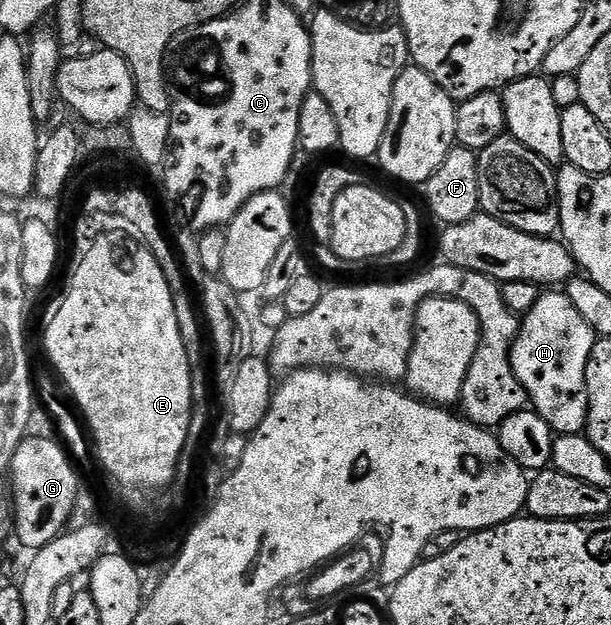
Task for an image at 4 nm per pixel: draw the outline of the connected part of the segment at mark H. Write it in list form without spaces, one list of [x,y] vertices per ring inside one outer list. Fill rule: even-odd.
[[[545,292],[520,319],[517,339],[509,351],[515,376],[529,394],[532,409],[558,435],[581,434],[589,421],[589,393],[585,383],[587,360],[593,351],[593,329],[579,316],[568,293]]]

